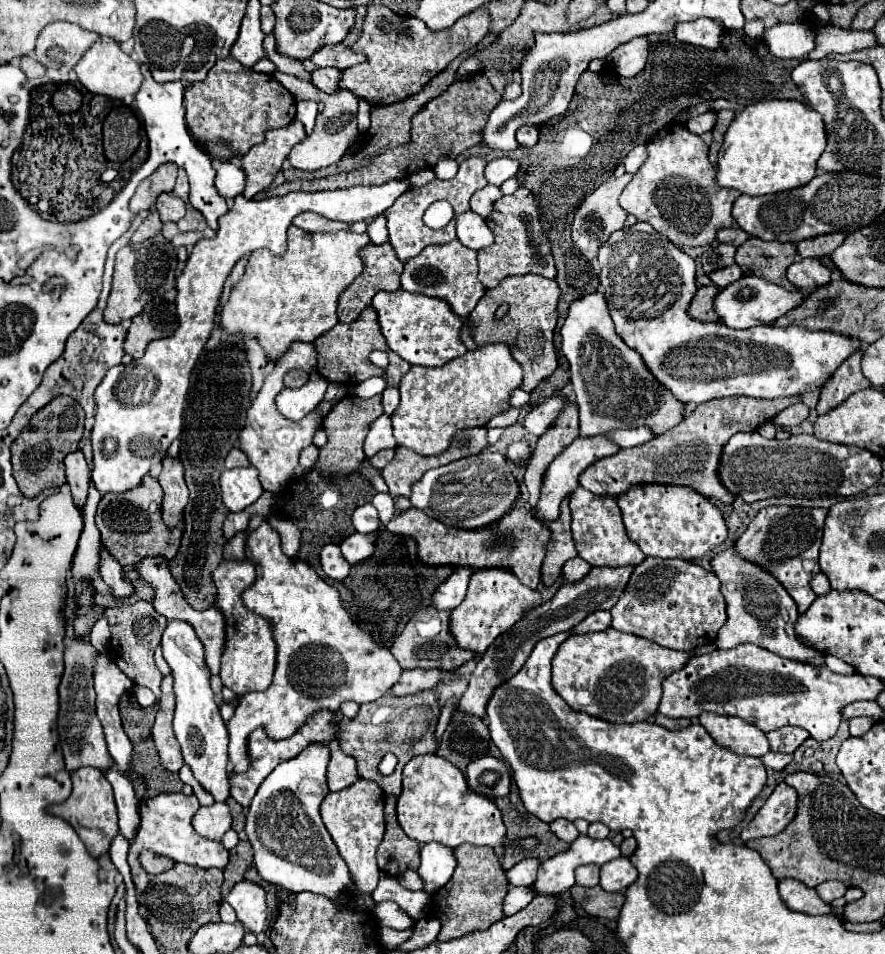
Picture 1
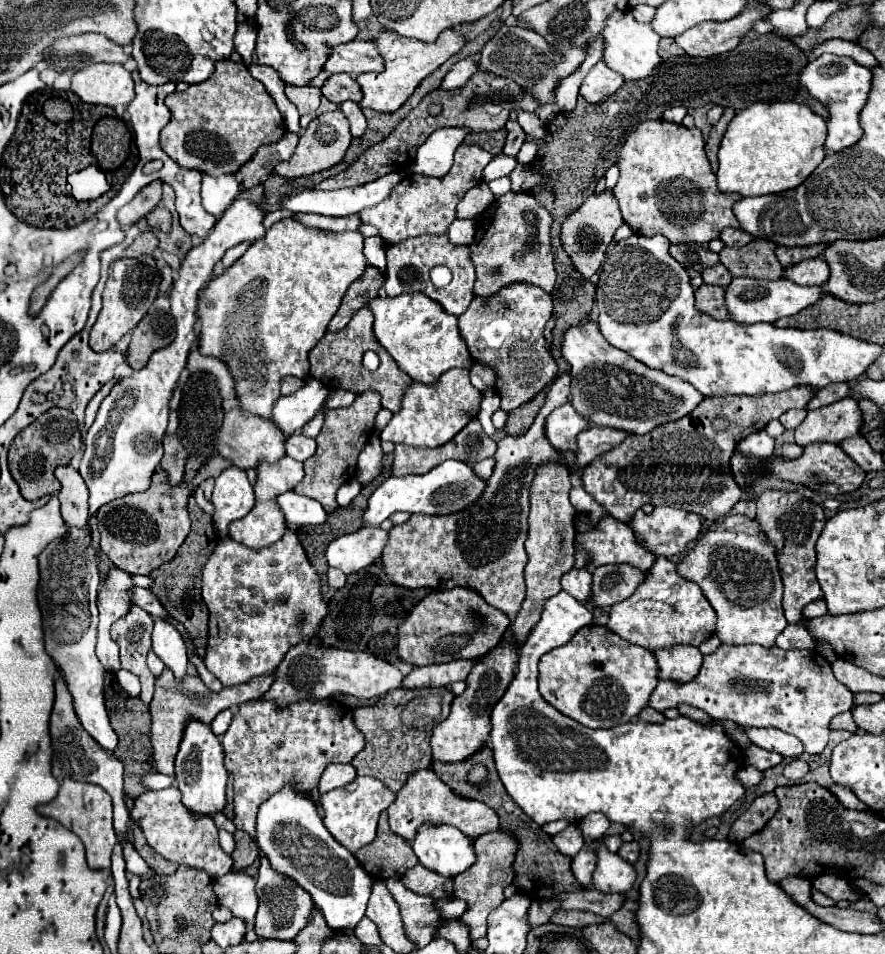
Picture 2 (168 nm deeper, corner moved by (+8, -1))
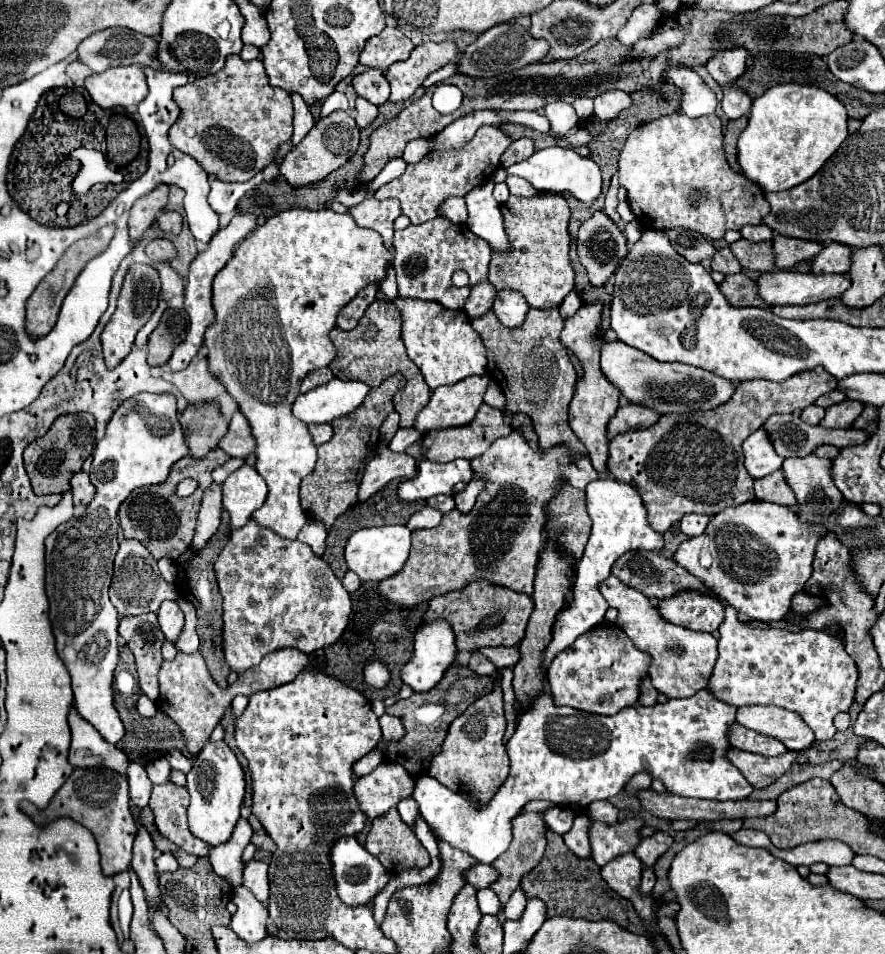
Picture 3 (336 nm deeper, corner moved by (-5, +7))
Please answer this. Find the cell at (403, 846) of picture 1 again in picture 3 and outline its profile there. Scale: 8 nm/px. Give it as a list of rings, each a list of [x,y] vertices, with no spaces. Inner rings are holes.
[[[391,808],[371,822],[365,848],[389,874],[397,874],[405,868],[425,868],[431,862],[429,852],[415,838],[411,826],[401,820],[397,808]]]

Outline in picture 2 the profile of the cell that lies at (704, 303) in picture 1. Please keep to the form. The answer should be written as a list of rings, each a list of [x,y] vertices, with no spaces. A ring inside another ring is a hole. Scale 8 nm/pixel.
[[[702,284],[694,294],[694,306],[702,314],[708,314],[716,320],[728,318],[728,312],[726,312],[726,306],[724,306],[724,288],[720,288],[720,286]]]

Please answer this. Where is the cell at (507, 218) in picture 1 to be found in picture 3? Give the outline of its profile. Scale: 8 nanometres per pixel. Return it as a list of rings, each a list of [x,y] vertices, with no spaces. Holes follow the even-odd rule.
[[[541,194],[535,198],[509,196],[501,206],[507,236],[515,248],[511,256],[493,256],[489,266],[489,280],[497,290],[511,288],[523,292],[533,308],[561,306],[565,296],[573,290],[573,268],[569,264],[569,204],[559,194]]]

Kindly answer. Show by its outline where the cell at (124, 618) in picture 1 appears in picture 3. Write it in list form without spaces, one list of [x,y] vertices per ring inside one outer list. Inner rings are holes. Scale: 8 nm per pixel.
[[[151,612],[151,614],[121,618],[119,634],[125,638],[129,650],[135,656],[141,692],[155,702],[159,696],[157,672],[163,662],[159,650],[159,638],[165,640],[157,622],[157,614]]]

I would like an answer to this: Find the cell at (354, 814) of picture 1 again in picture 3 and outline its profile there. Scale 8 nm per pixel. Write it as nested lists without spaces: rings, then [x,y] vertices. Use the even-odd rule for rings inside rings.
[[[383,762],[371,774],[357,778],[353,792],[363,812],[369,818],[375,818],[397,806],[399,800],[409,798],[413,794],[413,786],[415,782],[403,766],[395,762]]]

